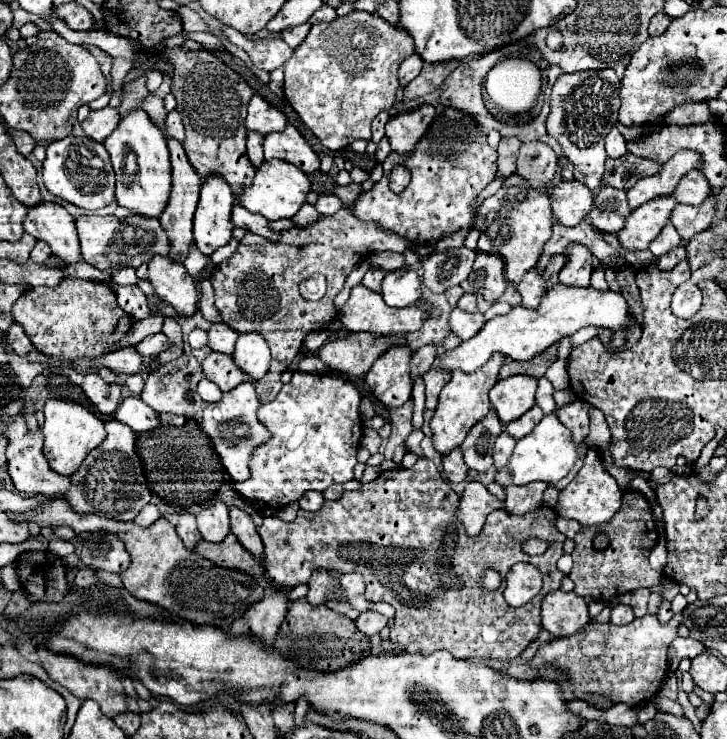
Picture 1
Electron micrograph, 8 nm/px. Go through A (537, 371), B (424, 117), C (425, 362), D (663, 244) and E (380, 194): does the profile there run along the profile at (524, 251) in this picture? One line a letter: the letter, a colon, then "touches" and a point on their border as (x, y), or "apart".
A: apart
B: apart
C: apart
D: apart
E: touches (474, 217)

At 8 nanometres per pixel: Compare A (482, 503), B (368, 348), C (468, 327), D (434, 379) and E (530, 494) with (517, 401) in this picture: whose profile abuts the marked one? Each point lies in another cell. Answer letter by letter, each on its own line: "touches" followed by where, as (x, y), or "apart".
A: apart
B: apart
C: apart
D: apart
E: apart

